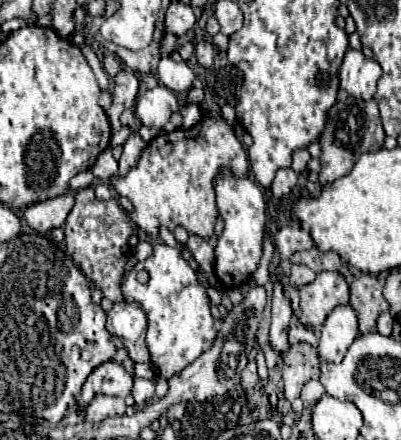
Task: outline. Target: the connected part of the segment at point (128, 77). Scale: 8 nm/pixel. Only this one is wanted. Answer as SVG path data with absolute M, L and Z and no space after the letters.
M120 70L114 78L114 88L112 88L112 106L108 108L108 118L112 124L112 130L120 128L120 114L126 108L132 108L136 104L136 94L138 94L138 78L130 70Z

